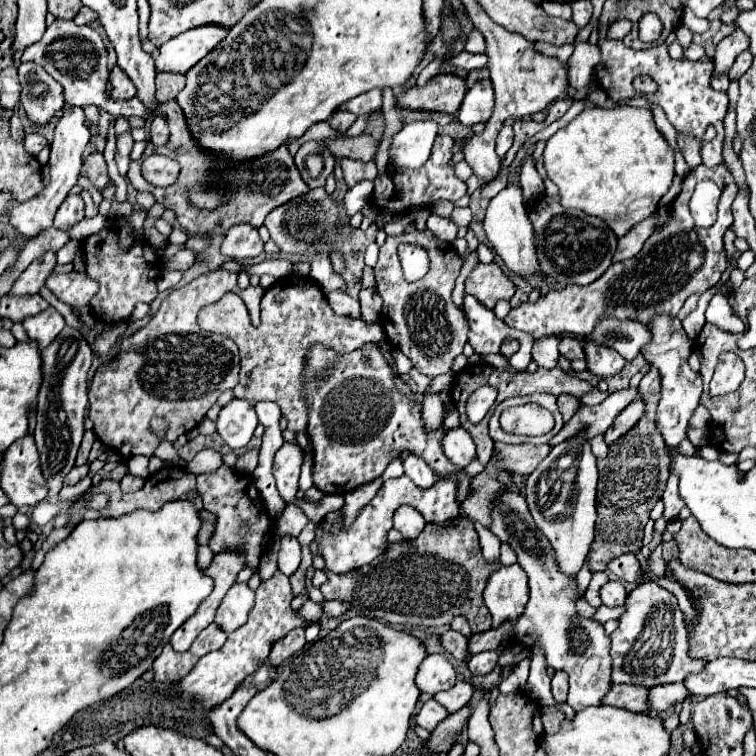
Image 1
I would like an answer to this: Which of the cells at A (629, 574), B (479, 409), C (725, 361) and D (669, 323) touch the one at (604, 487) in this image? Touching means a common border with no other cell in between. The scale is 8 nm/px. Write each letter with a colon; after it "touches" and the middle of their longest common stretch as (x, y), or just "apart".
A: touches (616, 556)
B: apart
C: apart
D: touches (661, 435)

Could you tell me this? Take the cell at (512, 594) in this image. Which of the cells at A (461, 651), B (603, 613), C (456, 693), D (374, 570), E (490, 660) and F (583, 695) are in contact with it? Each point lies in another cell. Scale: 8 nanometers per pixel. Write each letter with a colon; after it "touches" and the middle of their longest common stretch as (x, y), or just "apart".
A: apart
B: apart
C: apart
D: touches (483, 597)
E: apart
F: touches (525, 603)

